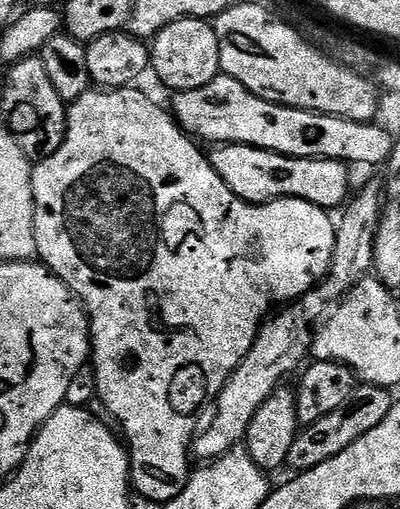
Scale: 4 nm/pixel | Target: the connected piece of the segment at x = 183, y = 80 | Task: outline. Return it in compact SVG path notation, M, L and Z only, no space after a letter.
M187 17L167 25L150 41L150 69L156 77L176 93L206 87L220 72L220 44L215 28L207 20Z

